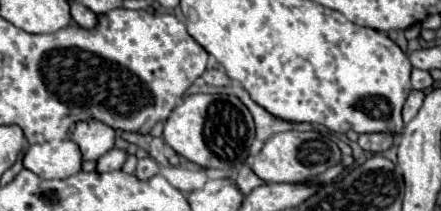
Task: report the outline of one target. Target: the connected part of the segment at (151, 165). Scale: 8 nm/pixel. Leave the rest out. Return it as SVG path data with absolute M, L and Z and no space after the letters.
M153 157L139 159L137 171L135 171L135 175L137 175L139 179L149 179L149 177L153 177L153 175L157 175L157 173L159 173L159 165L157 165L157 161L155 161Z

